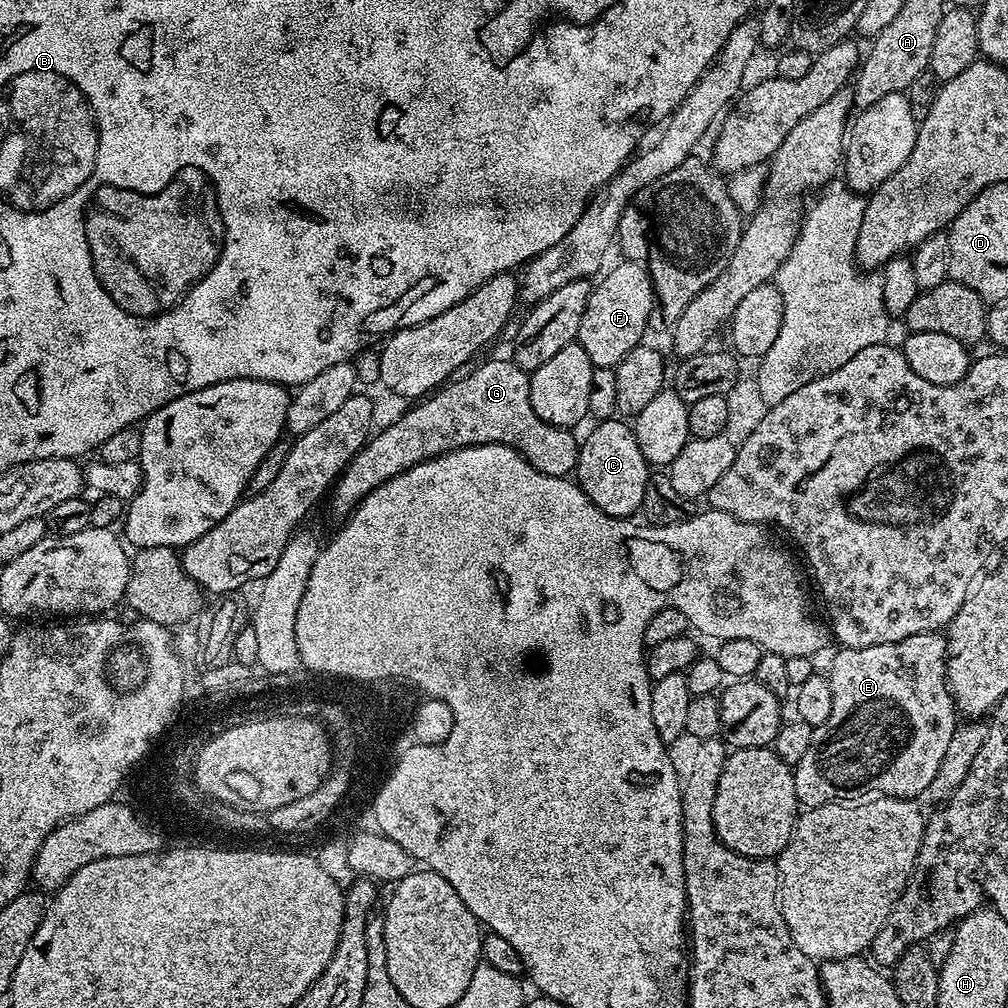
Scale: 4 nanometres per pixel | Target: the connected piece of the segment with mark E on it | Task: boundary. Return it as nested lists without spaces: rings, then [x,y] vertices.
[[[935,631],[907,636],[902,638],[902,642],[839,649],[840,653],[832,660],[832,672],[827,673],[830,688],[834,690],[834,707],[830,709],[830,718],[826,718],[826,722],[822,722],[822,726],[812,729],[810,750],[806,750],[802,762],[798,762],[794,766],[796,799],[805,809],[817,808],[833,802],[856,802],[861,798],[871,797],[873,794],[920,798],[927,793],[930,782],[934,782],[934,774],[938,774],[938,766],[942,762],[943,756],[946,755],[946,749],[950,747],[950,738],[958,723],[956,699],[952,697],[952,690],[948,686],[948,646],[947,639],[939,631]]]

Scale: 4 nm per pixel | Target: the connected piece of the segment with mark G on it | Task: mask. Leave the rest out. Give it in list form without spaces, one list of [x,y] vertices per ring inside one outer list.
[[[504,358],[488,360],[469,376],[463,376],[413,403],[397,424],[377,431],[347,464],[330,492],[332,508],[340,518],[347,517],[369,492],[408,468],[475,444],[510,444],[534,470],[547,476],[568,478],[575,473],[580,453],[577,433],[542,422],[534,414],[534,406],[530,406],[529,373],[523,372],[511,358]]]

